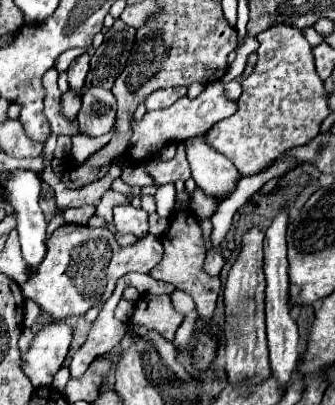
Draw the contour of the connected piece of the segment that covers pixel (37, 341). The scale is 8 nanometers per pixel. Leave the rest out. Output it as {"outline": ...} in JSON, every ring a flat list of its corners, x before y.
{"outline":[[47,323,33,337,29,349,21,355,21,369,31,379,31,383,35,387,51,385,53,375,61,369,61,365,63,365,63,361,67,357,67,351,69,351,69,345,71,345,71,337,73,337,73,329,67,323]]}

